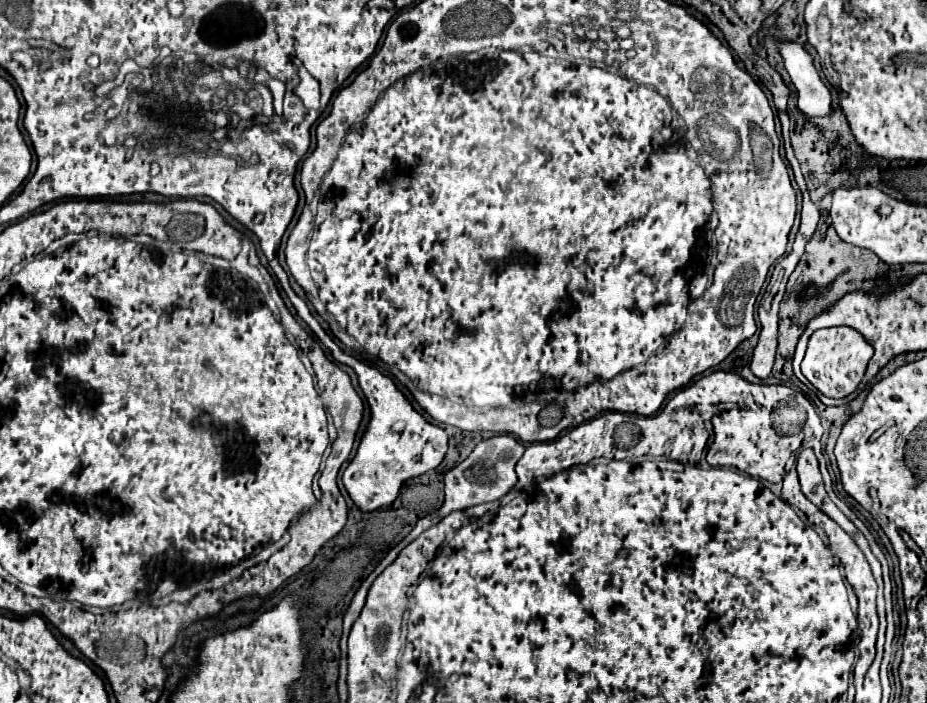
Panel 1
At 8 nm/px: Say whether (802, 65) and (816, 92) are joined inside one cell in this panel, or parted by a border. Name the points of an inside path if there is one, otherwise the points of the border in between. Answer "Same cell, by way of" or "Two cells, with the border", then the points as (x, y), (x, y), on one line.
Same cell, by way of (812, 79)

